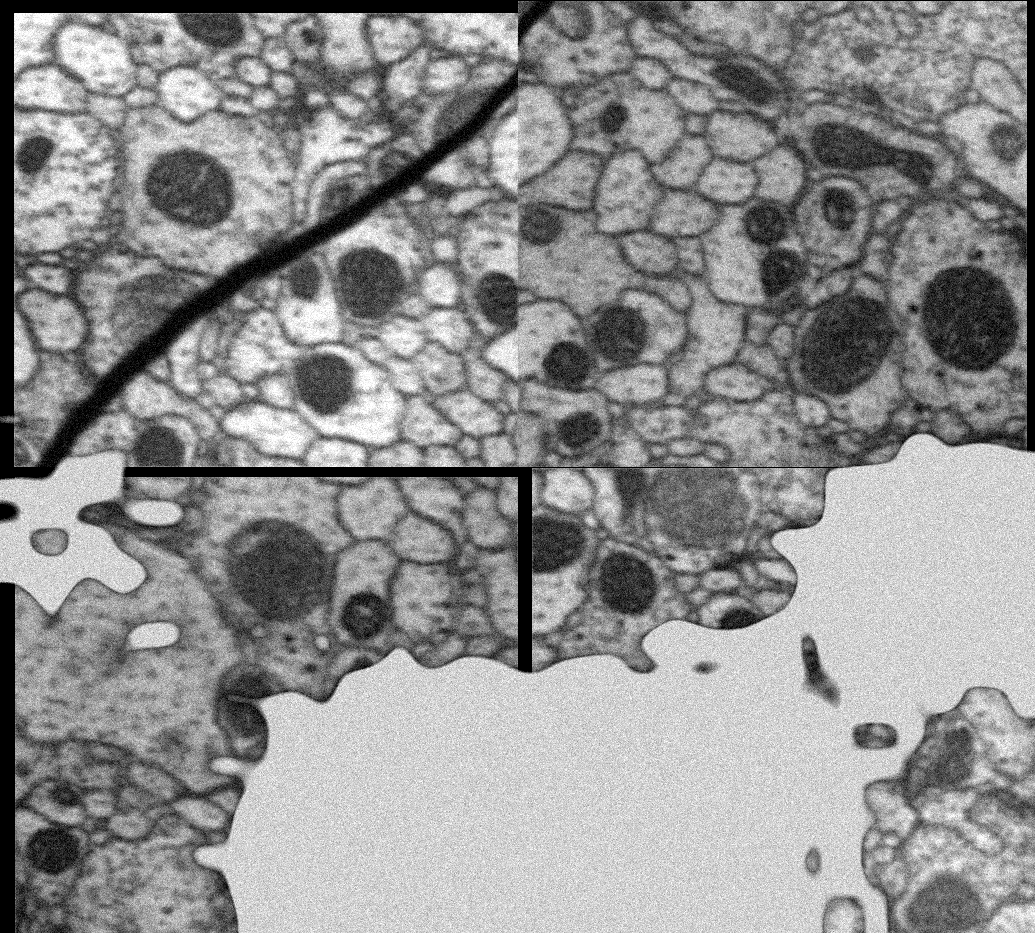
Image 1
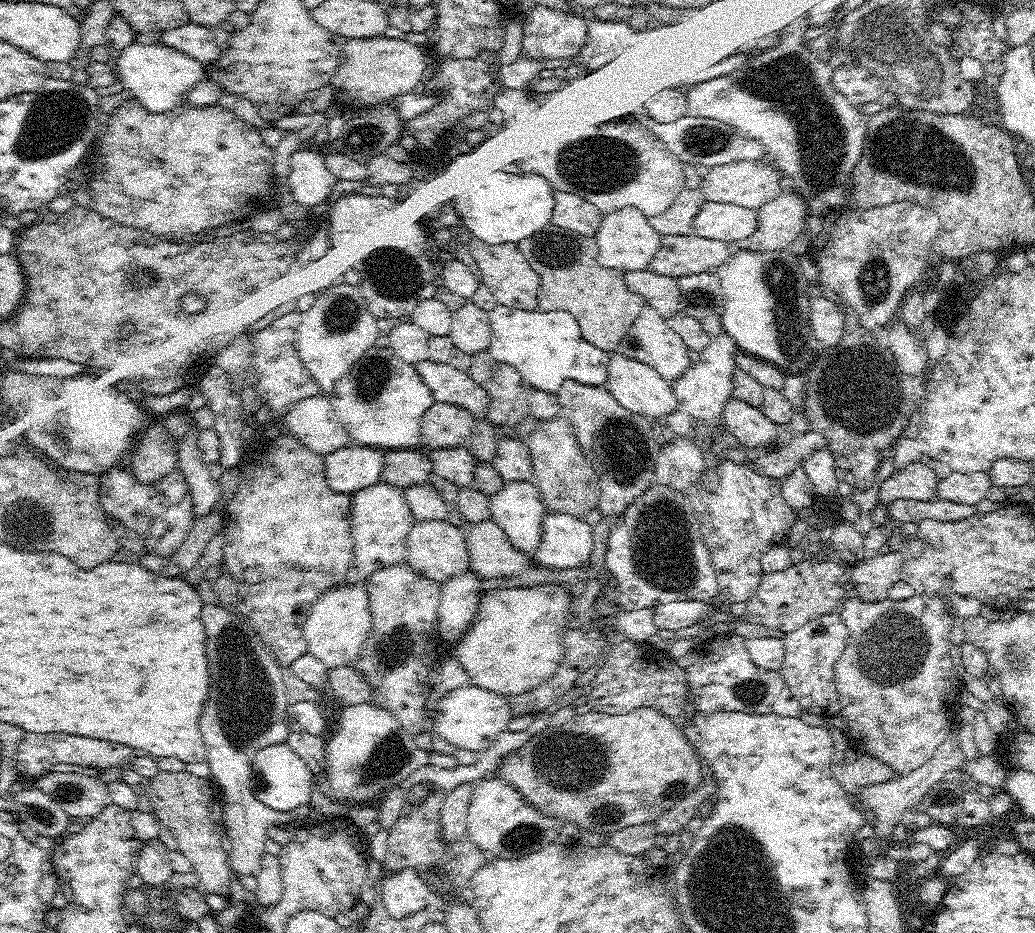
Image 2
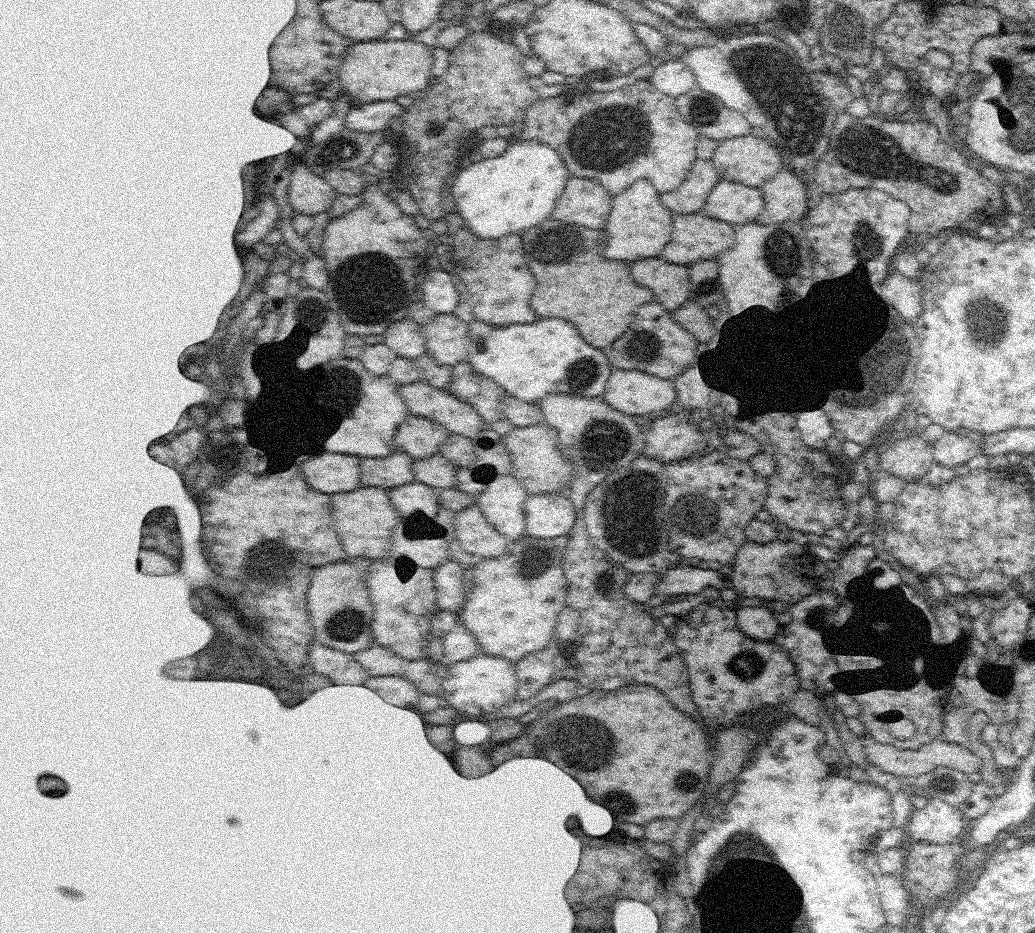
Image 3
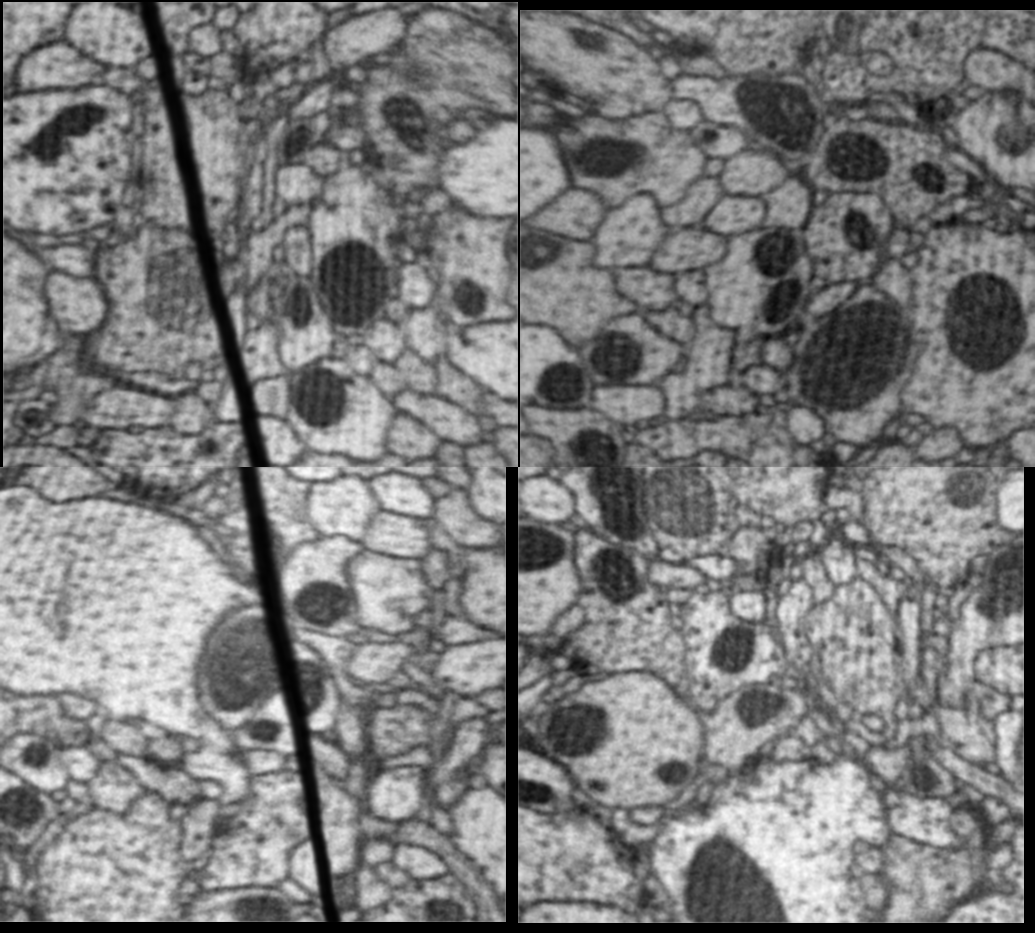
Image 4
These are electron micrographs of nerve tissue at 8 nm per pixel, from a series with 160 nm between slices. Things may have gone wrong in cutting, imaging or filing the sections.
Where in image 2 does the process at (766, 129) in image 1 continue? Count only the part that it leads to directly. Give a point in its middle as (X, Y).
(749, 184)

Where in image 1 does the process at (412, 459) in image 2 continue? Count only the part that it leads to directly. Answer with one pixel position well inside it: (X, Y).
(404, 460)

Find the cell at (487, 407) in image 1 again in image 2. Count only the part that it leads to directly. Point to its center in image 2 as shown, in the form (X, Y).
(448, 384)

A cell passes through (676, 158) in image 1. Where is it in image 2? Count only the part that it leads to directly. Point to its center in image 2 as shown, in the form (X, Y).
(676, 222)

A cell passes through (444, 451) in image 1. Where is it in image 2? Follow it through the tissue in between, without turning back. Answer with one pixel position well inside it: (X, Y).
(460, 467)

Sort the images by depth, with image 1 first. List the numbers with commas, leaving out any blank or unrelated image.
1, 4, 3, 2

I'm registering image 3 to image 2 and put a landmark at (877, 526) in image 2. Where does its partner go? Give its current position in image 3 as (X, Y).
(864, 502)

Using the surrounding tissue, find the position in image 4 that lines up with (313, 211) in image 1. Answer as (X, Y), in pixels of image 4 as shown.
(264, 170)

